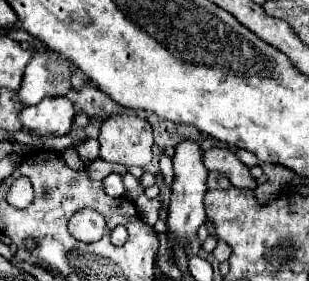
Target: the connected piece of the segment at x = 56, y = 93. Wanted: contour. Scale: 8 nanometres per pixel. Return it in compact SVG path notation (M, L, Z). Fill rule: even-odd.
M21 43L21 47L33 53L17 91L17 101L23 107L35 105L45 97L65 97L69 91L73 91L73 67L67 59L55 51L39 53L31 43Z

